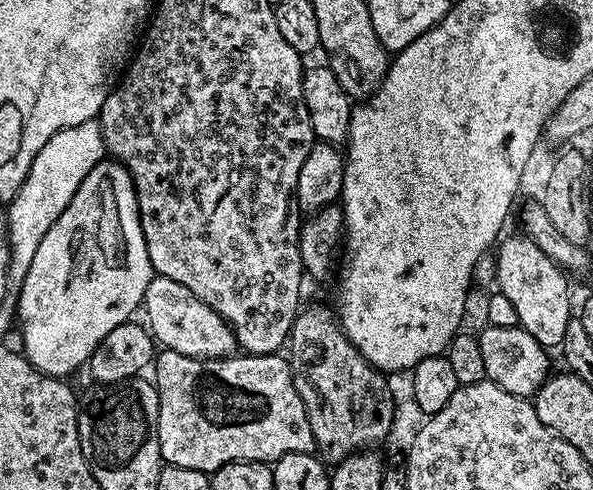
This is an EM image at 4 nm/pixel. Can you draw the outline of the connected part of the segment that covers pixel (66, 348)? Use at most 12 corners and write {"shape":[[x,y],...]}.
{"shape":[[104,158],[18,285],[23,355],[70,377],[152,275],[131,171]]}

